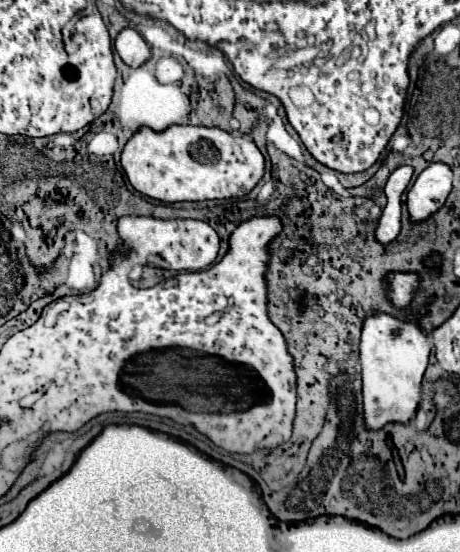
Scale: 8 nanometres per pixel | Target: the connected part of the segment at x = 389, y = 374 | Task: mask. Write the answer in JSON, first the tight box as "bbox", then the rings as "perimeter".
{"bbox":[361,313,431,429],"perimeter":[[[387,313],[369,315],[361,331],[361,375],[363,375],[363,409],[365,425],[381,429],[387,423],[407,423],[421,399],[421,379],[427,369],[431,343],[421,331],[419,321],[399,321]]]}

